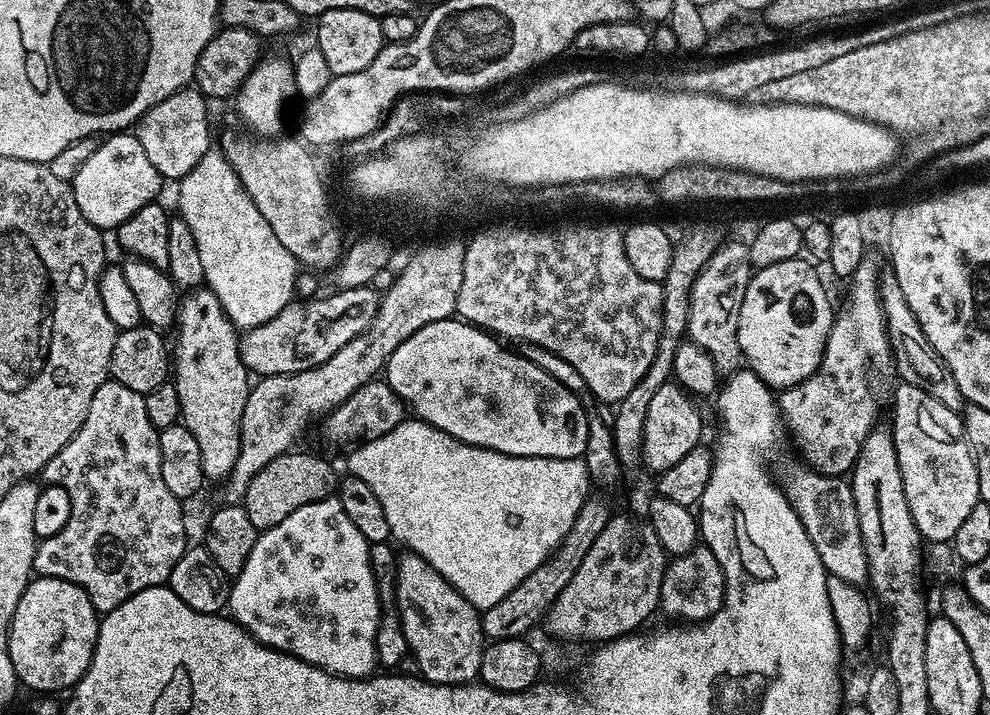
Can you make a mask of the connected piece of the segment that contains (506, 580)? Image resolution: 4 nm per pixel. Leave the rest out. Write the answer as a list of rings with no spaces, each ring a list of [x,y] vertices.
[[[415,418],[404,419],[398,426],[394,426],[394,430],[382,434],[382,438],[374,438],[374,442],[366,442],[359,448],[351,449],[347,456],[347,471],[351,475],[362,478],[362,482],[366,482],[370,490],[374,490],[378,502],[382,502],[386,522],[390,522],[391,539],[397,545],[405,544],[408,547],[405,549],[411,555],[421,556],[423,560],[430,562],[430,566],[434,566],[434,570],[438,570],[438,574],[442,574],[442,578],[446,578],[446,582],[450,582],[450,586],[454,586],[454,590],[458,590],[462,598],[466,598],[466,602],[470,602],[478,610],[502,602],[502,598],[506,598],[506,594],[510,594],[510,590],[514,590],[514,586],[518,586],[522,578],[530,578],[530,574],[534,574],[534,570],[538,570],[538,566],[542,566],[552,556],[570,534],[570,526],[574,526],[574,518],[578,518],[585,500],[590,496],[588,492],[590,477],[583,459],[563,460],[562,458],[534,458],[533,456],[502,454],[498,450],[486,450],[458,442],[450,438],[450,434],[432,428],[424,420]]]

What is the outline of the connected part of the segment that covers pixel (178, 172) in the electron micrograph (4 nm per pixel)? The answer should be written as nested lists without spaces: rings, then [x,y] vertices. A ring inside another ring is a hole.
[[[195,86],[179,88],[170,98],[162,98],[134,125],[134,135],[142,142],[154,170],[165,181],[178,182],[204,157],[214,144],[214,132],[208,125],[208,104],[203,92]]]

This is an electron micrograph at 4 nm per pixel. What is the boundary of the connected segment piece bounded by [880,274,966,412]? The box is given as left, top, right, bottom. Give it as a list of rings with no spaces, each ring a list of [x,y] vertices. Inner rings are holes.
[[[881,275],[880,301],[886,318],[888,341],[892,347],[890,360],[893,365],[896,363],[899,379],[910,386],[918,386],[918,390],[926,390],[926,394],[930,394],[930,398],[938,398],[942,406],[960,412],[966,404],[962,390],[958,390],[958,382],[954,382],[954,374],[950,374],[944,359],[937,354],[934,346],[930,346],[930,338],[922,334],[922,326],[918,318],[914,318],[914,310],[910,310],[910,302],[906,302],[906,294],[902,294],[902,286],[898,286],[895,276]]]

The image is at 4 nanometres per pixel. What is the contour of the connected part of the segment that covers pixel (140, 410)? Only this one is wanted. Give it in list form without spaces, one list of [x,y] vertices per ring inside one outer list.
[[[109,378],[104,381],[102,386],[98,386],[94,398],[90,401],[90,410],[86,414],[86,422],[82,422],[78,434],[74,434],[74,438],[70,438],[70,442],[66,442],[66,446],[62,446],[62,450],[58,450],[58,454],[54,454],[54,458],[50,458],[50,462],[46,462],[44,467],[43,483],[45,485],[61,484],[70,494],[70,502],[73,507],[70,514],[70,525],[77,528],[78,531],[84,532],[84,536],[72,536],[73,529],[66,527],[57,536],[41,539],[38,544],[38,555],[34,558],[33,573],[36,576],[62,578],[66,582],[74,582],[79,588],[86,590],[86,594],[97,613],[103,614],[122,606],[122,602],[126,602],[126,598],[138,594],[138,590],[146,590],[150,586],[158,586],[159,584],[167,585],[170,570],[174,570],[178,558],[182,558],[182,554],[190,546],[188,532],[184,529],[184,512],[180,509],[183,508],[182,501],[174,494],[170,494],[170,490],[166,490],[166,482],[162,479],[162,454],[158,450],[159,437],[159,431],[146,415],[144,393],[130,390],[130,386],[122,386],[116,380]]]

